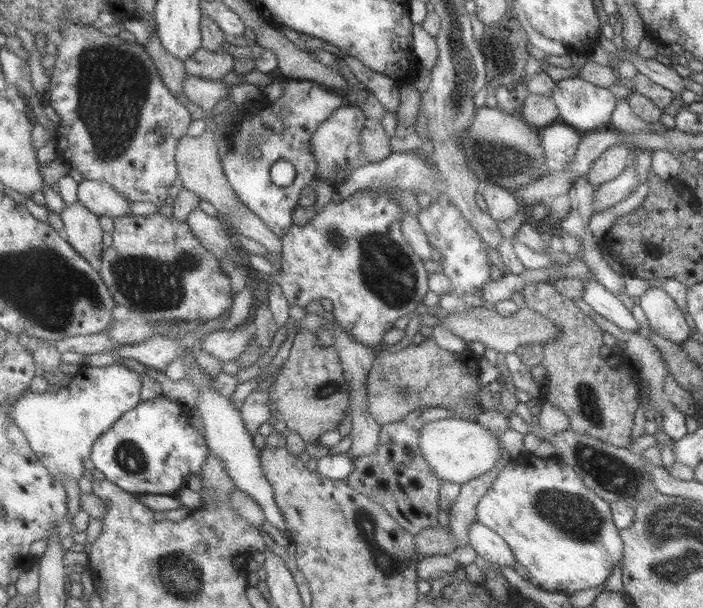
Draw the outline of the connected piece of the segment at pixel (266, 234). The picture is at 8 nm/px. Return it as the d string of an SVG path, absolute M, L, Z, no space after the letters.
M207 128L200 136L189 137L188 135L183 135L179 138L176 144L174 161L177 176L181 179L181 188L193 192L199 200L210 202L219 214L227 215L232 220L233 228L237 234L259 242L269 253L280 254L282 251L280 238L269 231L267 226L261 222L261 219L244 206L234 194L224 175L222 159L217 155L215 141Z

